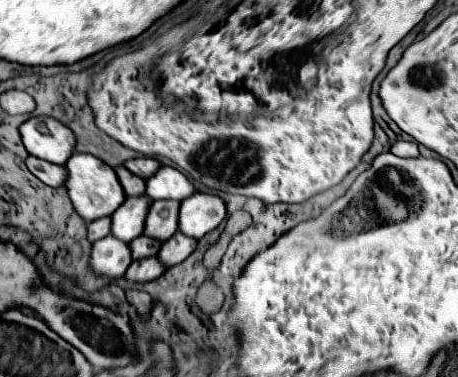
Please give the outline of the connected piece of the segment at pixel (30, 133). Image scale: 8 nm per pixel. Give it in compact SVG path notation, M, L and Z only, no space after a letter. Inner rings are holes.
M30 118L20 126L24 146L28 148L30 154L38 158L44 158L54 164L66 164L66 160L74 154L74 146L76 146L74 132L68 126L64 126L60 120L46 118L52 136L44 136L38 132L38 124L42 120L44 118Z

